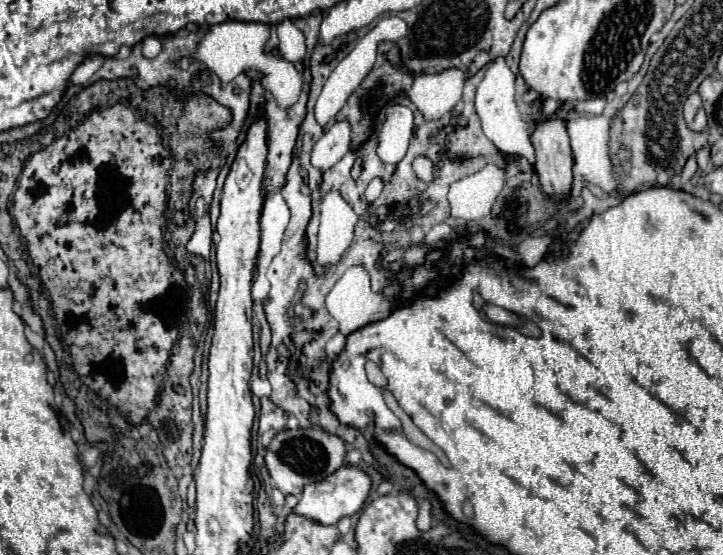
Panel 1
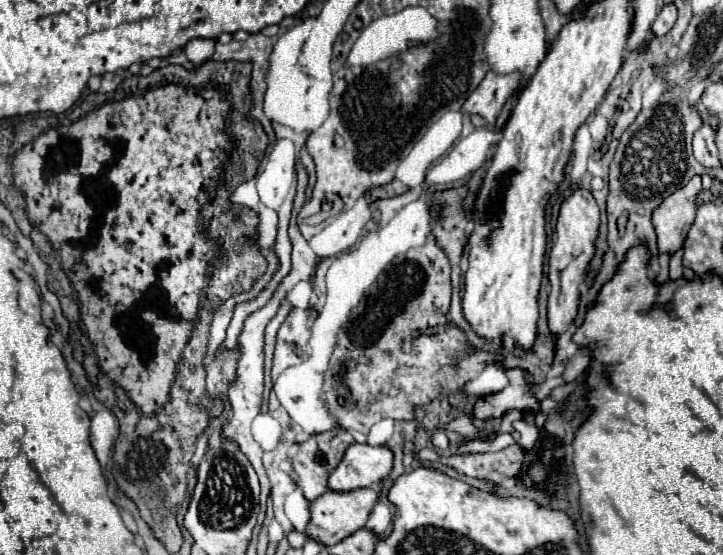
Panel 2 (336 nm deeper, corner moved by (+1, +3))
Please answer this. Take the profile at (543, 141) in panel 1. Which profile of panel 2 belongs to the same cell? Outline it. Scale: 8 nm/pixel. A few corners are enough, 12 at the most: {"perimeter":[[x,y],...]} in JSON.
{"perimeter":[[585,188],[559,208],[549,252],[549,330],[577,316],[599,208]]}

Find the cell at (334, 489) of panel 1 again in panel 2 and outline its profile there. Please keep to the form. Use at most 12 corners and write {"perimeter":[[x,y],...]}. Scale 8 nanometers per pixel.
{"perimeter":[[351,444],[329,490],[369,488],[389,476],[387,446]]}

